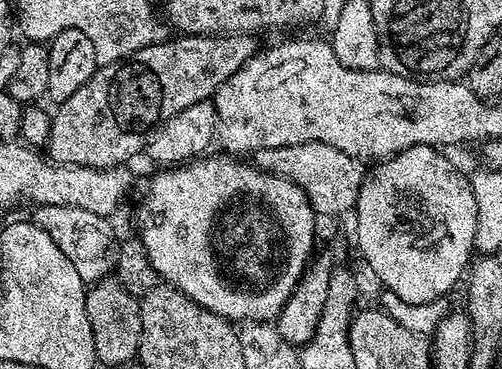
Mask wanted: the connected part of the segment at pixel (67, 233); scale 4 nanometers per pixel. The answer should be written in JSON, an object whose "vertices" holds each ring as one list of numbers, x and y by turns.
{"vertices":[[39,205,34,208,33,222,44,227,57,241,57,249,73,261,73,269,77,269,77,277,85,285,99,283,114,272,119,256,120,236,115,236,112,220,106,215,91,213,89,209,77,209,73,205]]}

